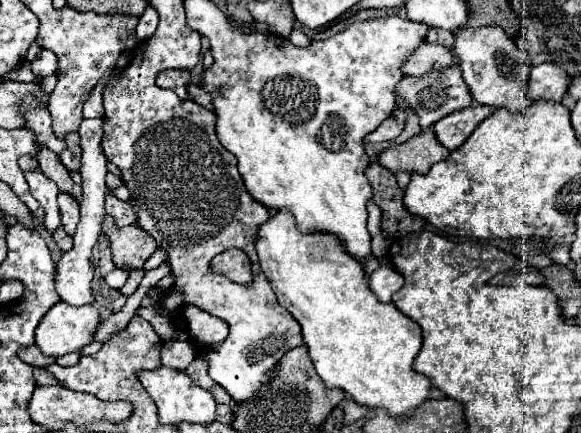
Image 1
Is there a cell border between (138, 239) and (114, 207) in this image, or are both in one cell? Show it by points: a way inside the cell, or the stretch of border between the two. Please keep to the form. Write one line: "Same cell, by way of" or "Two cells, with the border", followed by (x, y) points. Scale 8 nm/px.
Two cells, with the border (107, 213), (113, 218), (114, 224), (117, 227), (123, 228), (124, 226), (129, 226), (130, 224), (135, 223)

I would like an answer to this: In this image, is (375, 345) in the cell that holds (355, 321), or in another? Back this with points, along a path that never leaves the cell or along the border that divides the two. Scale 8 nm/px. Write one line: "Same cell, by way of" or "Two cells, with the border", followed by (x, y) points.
Same cell, by way of (368, 333)

